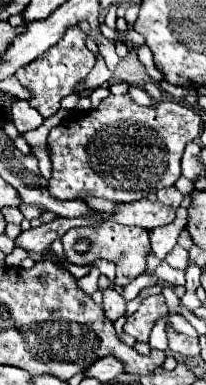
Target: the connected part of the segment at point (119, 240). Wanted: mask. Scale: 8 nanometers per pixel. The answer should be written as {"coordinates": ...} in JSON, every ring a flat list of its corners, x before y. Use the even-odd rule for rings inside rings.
{"coordinates":[[105,222,105,224,97,226,97,228,89,226,89,228,67,230,67,234,61,236,61,242,63,242,63,248,65,248,65,256,73,264,93,264,99,258,107,258,107,260,115,262,117,264,117,278,113,280,115,284,129,284,133,278,143,274,145,256,151,250,149,248,149,232,145,228,121,226,117,222],[81,238,89,238,89,252,85,252,85,254,77,254,77,250,73,250,73,242,77,242]]}

